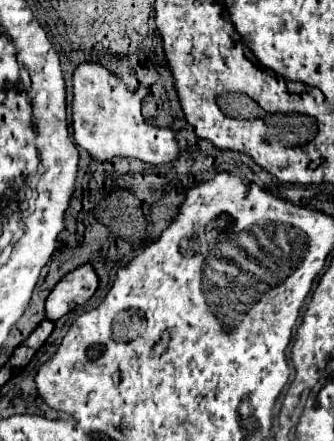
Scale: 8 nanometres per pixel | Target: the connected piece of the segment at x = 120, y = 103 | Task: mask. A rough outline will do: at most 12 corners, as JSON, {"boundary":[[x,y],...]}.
{"boundary":[[98,61],[74,69],[72,129],[94,159],[178,155],[142,119],[148,87]]}

